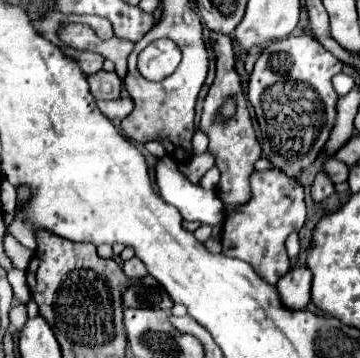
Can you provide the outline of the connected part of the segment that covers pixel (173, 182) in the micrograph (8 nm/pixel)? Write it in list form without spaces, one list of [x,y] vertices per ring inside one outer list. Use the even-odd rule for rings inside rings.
[[[169,156],[157,162],[155,176],[163,200],[175,206],[181,212],[183,220],[197,220],[209,226],[223,224],[225,214],[215,190],[203,190],[201,186],[189,182]]]

